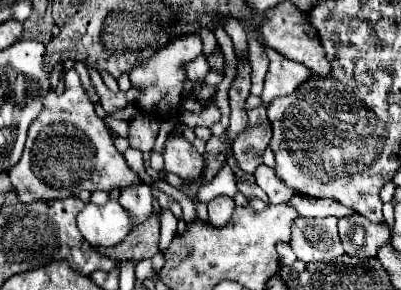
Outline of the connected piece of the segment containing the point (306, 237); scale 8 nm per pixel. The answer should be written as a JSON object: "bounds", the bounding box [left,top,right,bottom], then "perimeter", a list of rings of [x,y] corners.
{"bounds":[291,217,345,263],"perimeter":[[[337,217],[305,219],[293,223],[291,247],[299,261],[317,263],[321,259],[337,259],[345,253],[337,233]]]}

